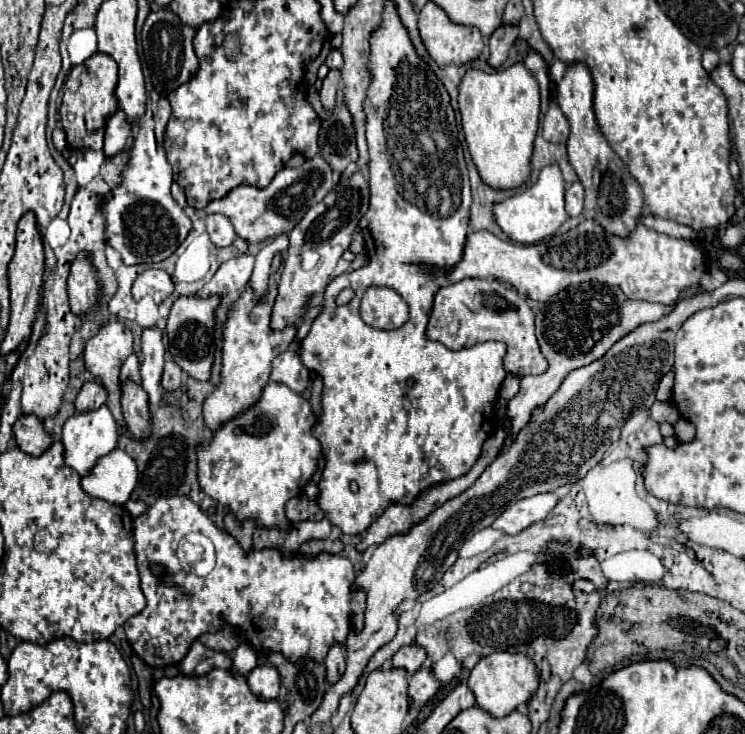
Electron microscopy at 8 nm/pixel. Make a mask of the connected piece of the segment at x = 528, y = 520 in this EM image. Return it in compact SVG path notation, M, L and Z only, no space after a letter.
M540 493L540 495L528 497L528 499L516 501L500 517L496 517L490 527L500 529L506 535L518 535L526 527L544 521L556 503L558 503L558 499L552 493Z

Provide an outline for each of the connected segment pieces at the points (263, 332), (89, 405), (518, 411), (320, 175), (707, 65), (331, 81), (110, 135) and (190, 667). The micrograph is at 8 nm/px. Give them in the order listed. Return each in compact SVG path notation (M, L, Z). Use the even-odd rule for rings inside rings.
M276 253L272 259L272 271L270 271L266 295L258 297L254 293L252 285L248 283L246 291L238 297L238 301L234 301L234 305L228 311L228 319L226 319L224 331L222 331L220 385L204 401L204 421L210 429L216 429L218 425L222 425L222 421L226 421L226 417L234 417L234 413L242 413L242 409L246 409L246 405L252 405L254 401L258 401L262 387L268 383L268 377L270 377L272 359L276 357L276 353L286 351L296 337L298 323L288 325L282 331L274 331L270 327L272 307L274 307L274 299L278 293L276 271L282 267L282 261L284 261L282 253Z
M84 383L78 397L76 397L76 411L88 411L88 409L98 409L106 403L106 389L98 383Z
M578 285L566 289L546 303L536 307L536 337L550 367L542 375L522 377L520 393L508 401L508 415L512 417L512 433L516 435L532 415L532 409L544 405L552 393L562 385L566 375L578 367L584 367L602 357L618 339L636 329L642 323L658 321L670 313L672 307L664 307L648 301L630 301L620 289L606 285Z
M322 155L306 159L300 167L284 167L276 173L272 183L266 189L254 189L250 185L240 185L232 189L224 199L212 201L206 205L206 213L222 213L226 215L236 233L250 243L260 243L268 237L276 237L280 233L288 233L302 219L302 213L310 209L310 205L322 201L322 197L334 187L332 169L324 161Z
M704 49L704 53L702 53L702 65L704 65L704 69L706 69L708 73L712 73L721 63L722 50L712 51L712 49ZM718 52L720 52L720 54Z
M330 71L328 77L324 79L324 85L320 89L320 101L322 101L322 107L326 111L334 109L336 105L336 97L338 97L338 85L340 85L340 71Z
M118 109L106 125L106 135L104 135L104 155L106 157L114 157L126 147L130 139L130 129L132 129L132 123L128 121L126 113Z
M194 641L184 659L178 663L178 671L186 677L208 673L214 667L232 669L232 653L220 653L204 647L200 641Z

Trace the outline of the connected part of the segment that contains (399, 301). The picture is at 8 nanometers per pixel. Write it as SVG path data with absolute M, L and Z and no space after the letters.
M368 287L360 303L360 317L374 329L398 329L408 321L408 305L394 289Z

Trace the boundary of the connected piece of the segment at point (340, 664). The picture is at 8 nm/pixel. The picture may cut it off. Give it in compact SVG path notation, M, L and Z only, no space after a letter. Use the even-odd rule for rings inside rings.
M334 643L326 655L326 673L328 673L328 681L338 681L338 677L342 677L344 669L346 669L346 661L344 661L344 649Z

